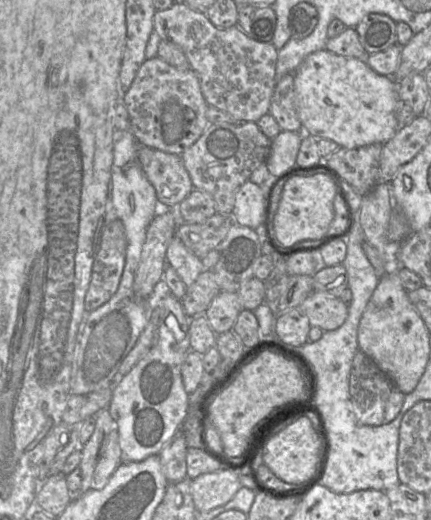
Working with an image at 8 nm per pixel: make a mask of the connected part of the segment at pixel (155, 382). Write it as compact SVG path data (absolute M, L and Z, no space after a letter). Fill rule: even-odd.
M168 293L157 304L159 324L153 347L122 378L112 392L108 410L117 425L121 462L138 462L159 454L179 431L188 412L188 394L184 389L181 366L191 351L189 318L181 301Z

